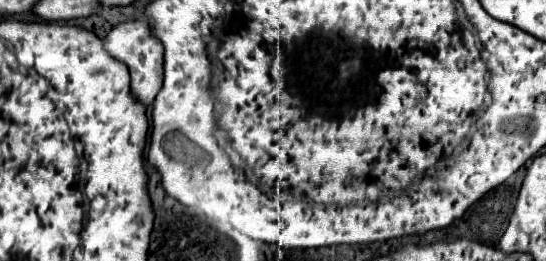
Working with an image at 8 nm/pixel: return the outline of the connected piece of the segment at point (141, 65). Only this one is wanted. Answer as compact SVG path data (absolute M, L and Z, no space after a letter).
M141 18L115 26L105 38L105 50L113 58L129 66L131 92L139 102L149 106L155 100L157 92L161 90L161 64L163 64L163 44L157 40L157 36L153 36L153 32L149 32L149 24L145 24L145 20Z

